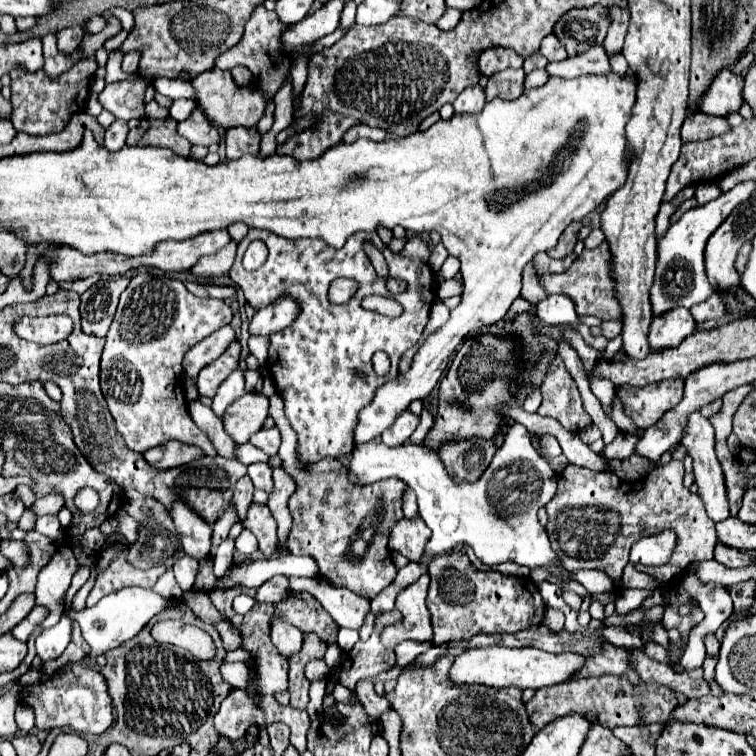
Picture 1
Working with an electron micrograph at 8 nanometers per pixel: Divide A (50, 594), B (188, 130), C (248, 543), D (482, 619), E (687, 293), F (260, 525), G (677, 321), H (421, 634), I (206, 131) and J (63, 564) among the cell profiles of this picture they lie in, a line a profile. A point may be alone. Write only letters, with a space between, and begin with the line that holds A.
A J
B I
C
D
E
F
G
H

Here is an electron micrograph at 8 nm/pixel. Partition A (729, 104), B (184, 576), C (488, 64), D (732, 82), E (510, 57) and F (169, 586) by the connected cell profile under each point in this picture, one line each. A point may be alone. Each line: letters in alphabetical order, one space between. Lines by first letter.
A D
B
C E
F

